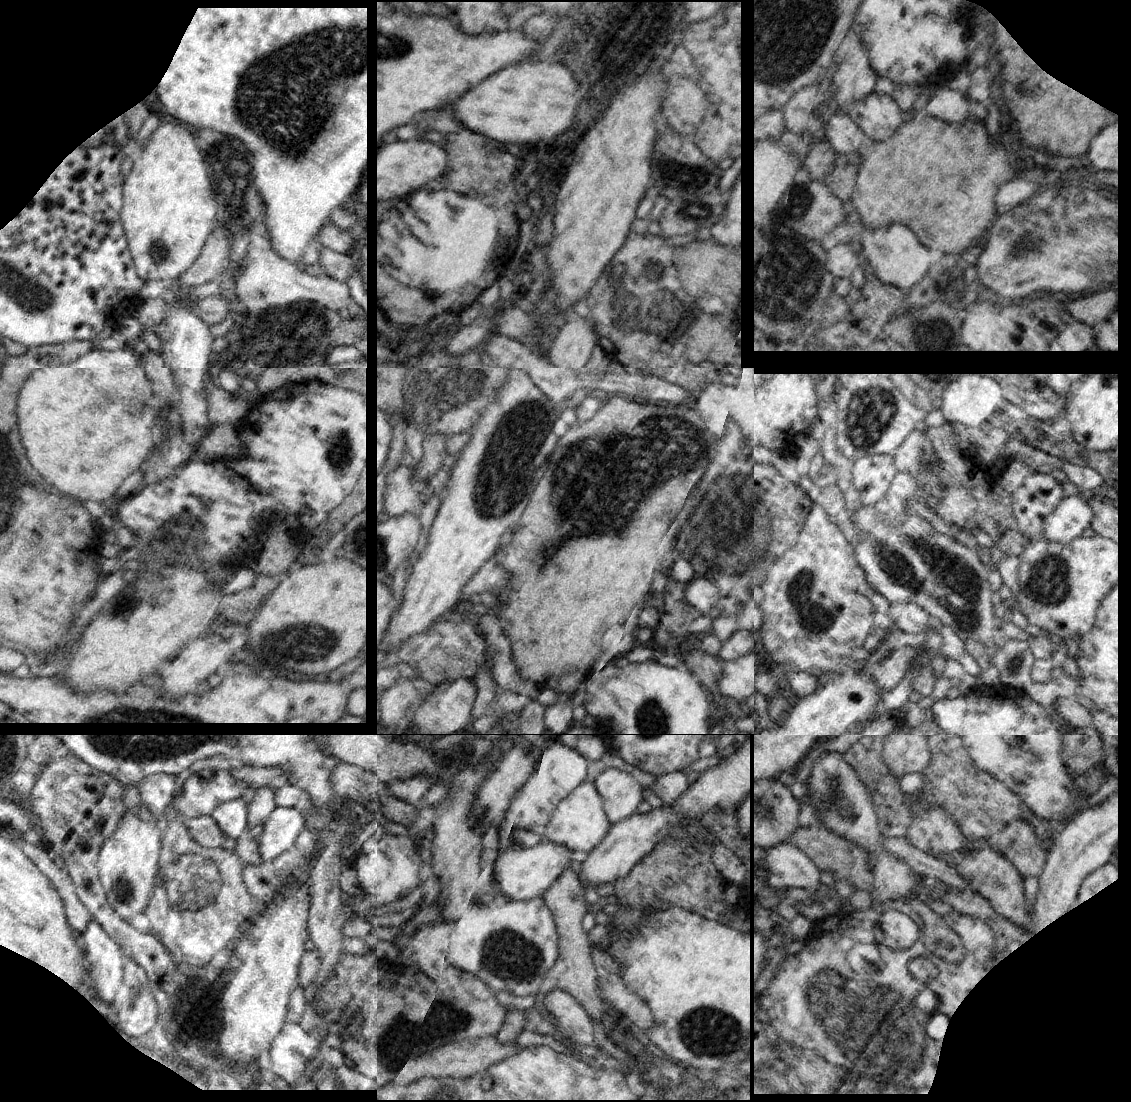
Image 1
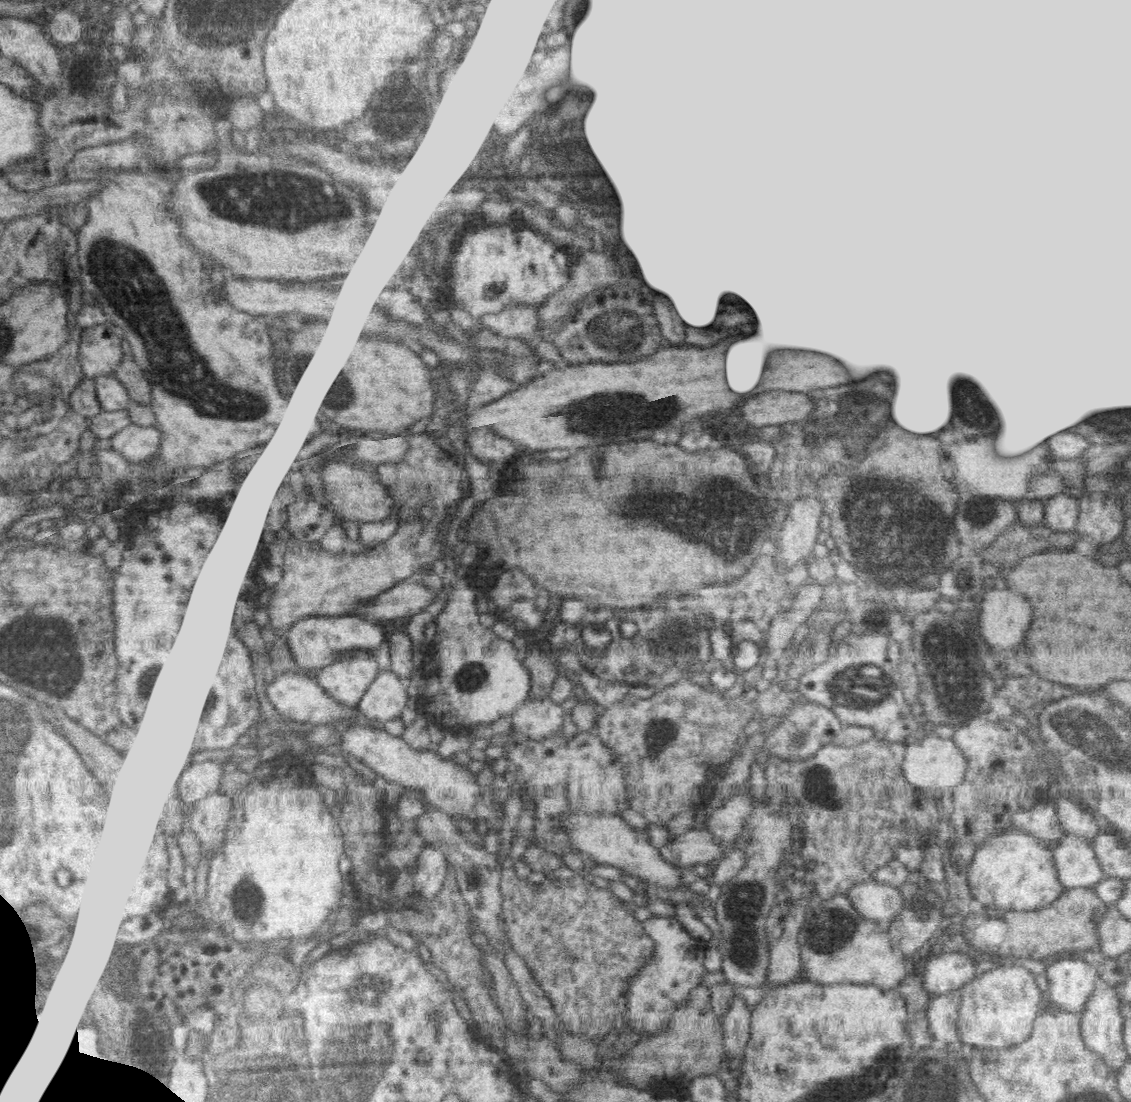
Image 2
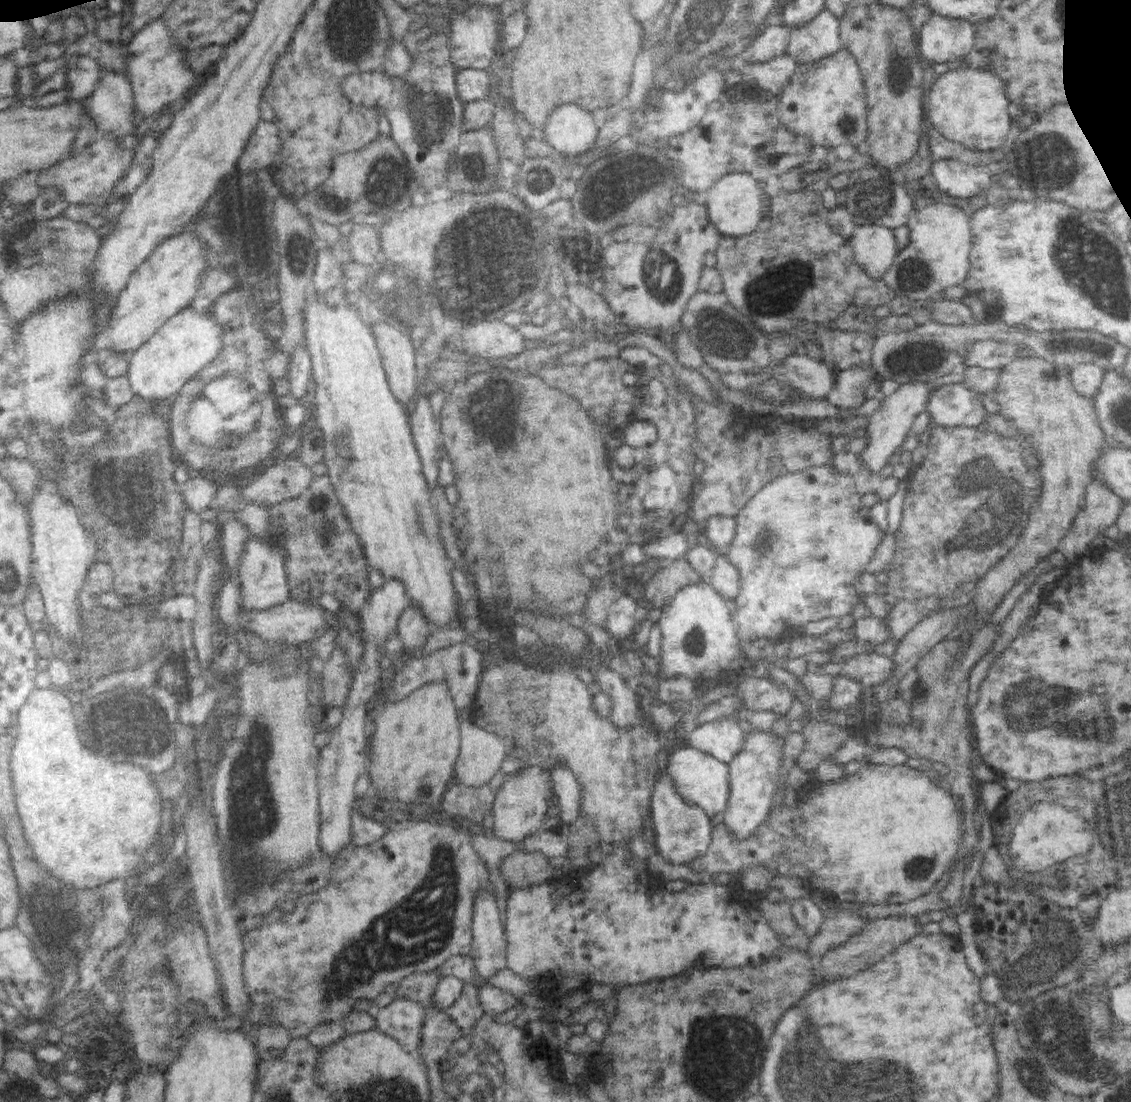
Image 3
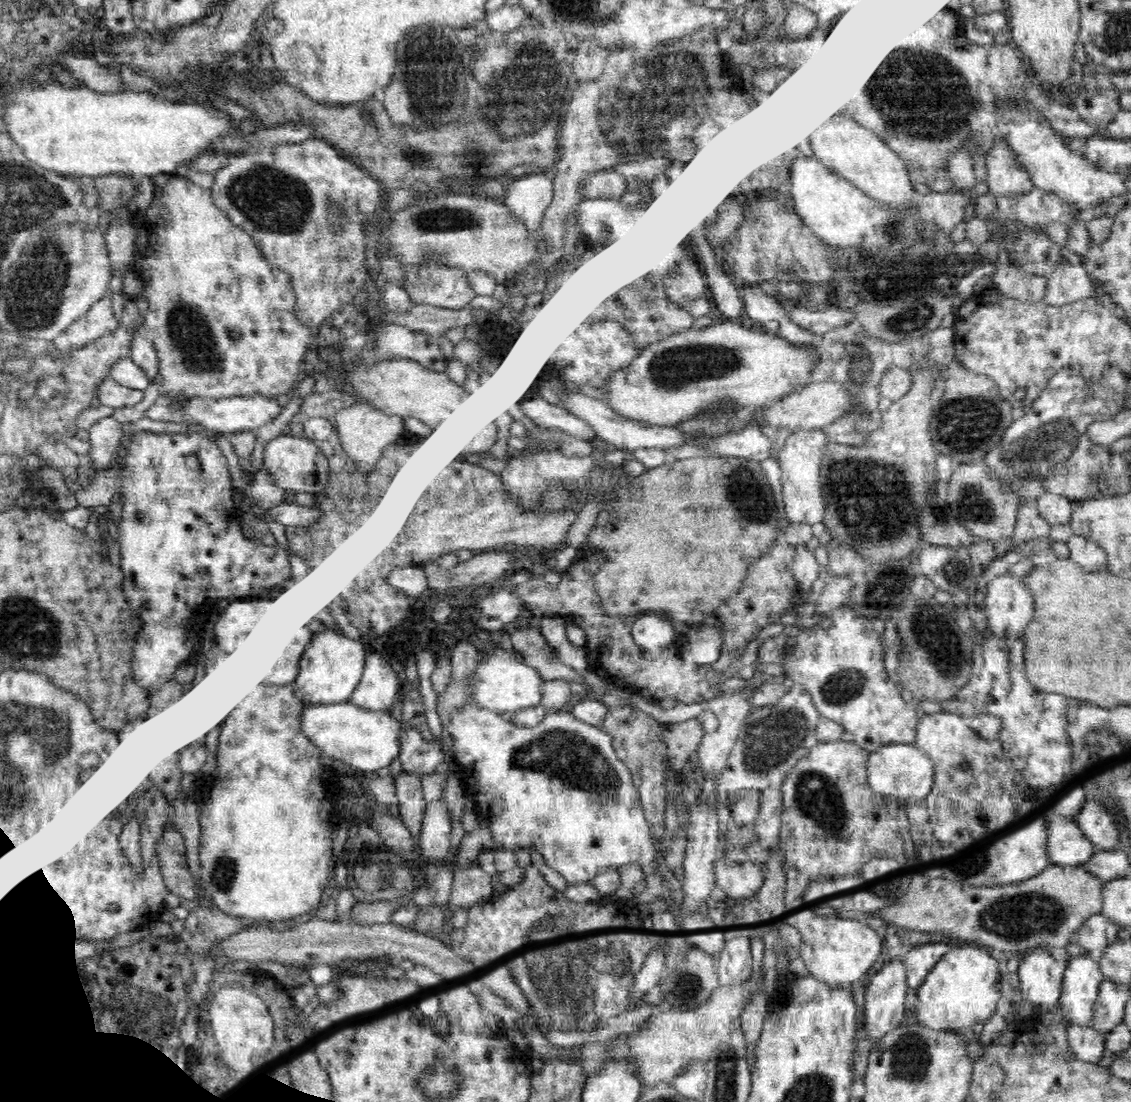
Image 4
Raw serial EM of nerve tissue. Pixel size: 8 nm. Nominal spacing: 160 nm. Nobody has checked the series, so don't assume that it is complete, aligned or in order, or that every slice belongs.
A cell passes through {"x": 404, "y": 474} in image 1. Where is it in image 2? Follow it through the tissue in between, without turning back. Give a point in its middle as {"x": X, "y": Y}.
{"x": 519, "y": 321}

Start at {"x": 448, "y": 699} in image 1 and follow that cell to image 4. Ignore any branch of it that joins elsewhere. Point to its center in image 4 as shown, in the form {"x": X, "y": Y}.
{"x": 297, "y": 464}

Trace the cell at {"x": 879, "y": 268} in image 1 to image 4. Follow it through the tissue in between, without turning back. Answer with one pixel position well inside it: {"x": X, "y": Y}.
{"x": 1009, "y": 605}

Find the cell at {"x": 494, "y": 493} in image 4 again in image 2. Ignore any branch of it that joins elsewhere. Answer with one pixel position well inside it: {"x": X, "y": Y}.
{"x": 426, "y": 484}

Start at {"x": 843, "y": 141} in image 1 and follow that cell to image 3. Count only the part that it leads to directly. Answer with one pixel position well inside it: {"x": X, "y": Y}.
{"x": 473, "y": 84}

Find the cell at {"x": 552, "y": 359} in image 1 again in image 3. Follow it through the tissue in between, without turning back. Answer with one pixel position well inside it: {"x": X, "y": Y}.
{"x": 398, "y": 354}

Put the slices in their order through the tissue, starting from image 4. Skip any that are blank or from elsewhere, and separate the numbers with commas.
4, 3, 2, 1

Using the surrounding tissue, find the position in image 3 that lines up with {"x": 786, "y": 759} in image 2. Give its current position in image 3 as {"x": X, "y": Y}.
{"x": 750, "y": 339}

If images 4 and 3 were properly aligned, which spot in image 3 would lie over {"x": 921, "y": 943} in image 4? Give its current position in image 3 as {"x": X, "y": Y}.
{"x": 926, "y": 160}

